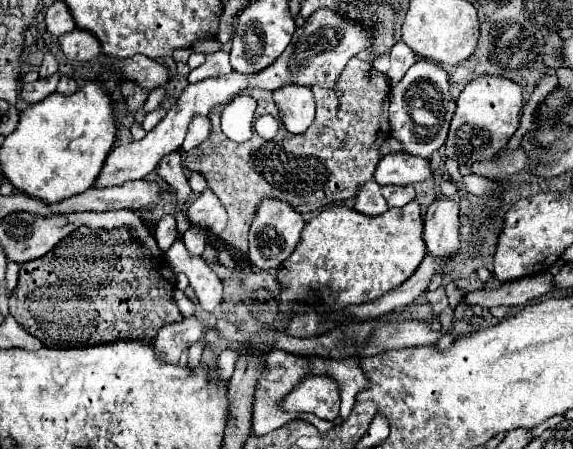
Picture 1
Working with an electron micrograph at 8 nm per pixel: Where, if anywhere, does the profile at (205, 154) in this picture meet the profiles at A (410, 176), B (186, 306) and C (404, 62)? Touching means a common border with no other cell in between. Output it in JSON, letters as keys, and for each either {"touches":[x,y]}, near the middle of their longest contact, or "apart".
{"A":{"touches":[375,168]},"B":"apart","C":{"touches":[387,78]}}

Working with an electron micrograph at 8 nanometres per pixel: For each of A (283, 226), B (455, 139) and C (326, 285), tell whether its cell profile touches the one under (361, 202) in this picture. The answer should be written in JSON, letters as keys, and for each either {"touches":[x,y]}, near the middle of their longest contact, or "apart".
{"A":"apart","B":"apart","C":{"touches":[367,214]}}

